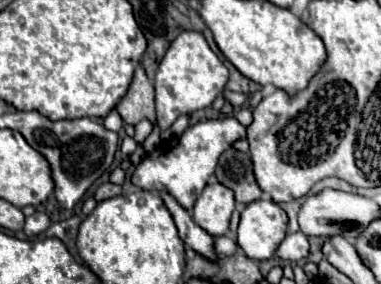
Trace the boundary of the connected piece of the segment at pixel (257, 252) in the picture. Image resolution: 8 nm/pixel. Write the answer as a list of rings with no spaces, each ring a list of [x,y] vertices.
[[[254,201],[242,211],[236,243],[250,259],[270,259],[286,235],[286,223],[286,213],[274,201]]]

